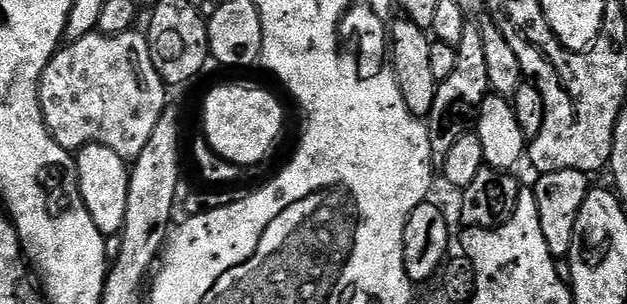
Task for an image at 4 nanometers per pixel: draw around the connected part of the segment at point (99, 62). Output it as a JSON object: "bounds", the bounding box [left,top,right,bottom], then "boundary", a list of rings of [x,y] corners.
{"bounds":[39,30,168,162],"boundary":[[[96,30],[85,38],[64,43],[45,66],[39,83],[41,114],[57,146],[72,154],[78,153],[86,144],[109,146],[109,150],[121,154],[128,162],[133,162],[137,154],[145,150],[145,142],[153,135],[157,118],[161,118],[163,109],[168,107],[167,92],[168,85],[164,84],[161,74],[157,74],[157,66],[153,66],[146,35],[139,30],[112,36]]]}

